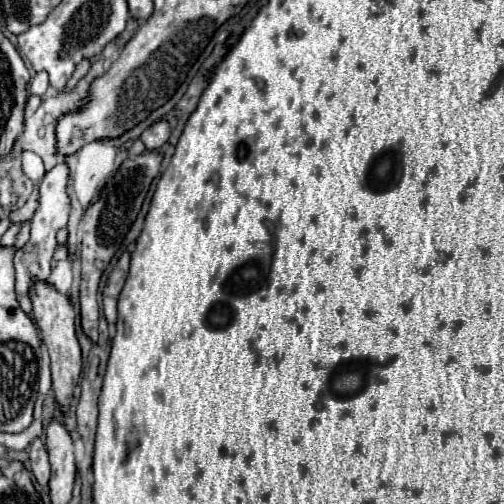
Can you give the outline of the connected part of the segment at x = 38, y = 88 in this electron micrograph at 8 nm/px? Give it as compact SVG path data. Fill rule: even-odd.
M40 71L40 73L36 73L36 77L30 83L30 93L42 97L46 89L48 89L48 75L44 71Z

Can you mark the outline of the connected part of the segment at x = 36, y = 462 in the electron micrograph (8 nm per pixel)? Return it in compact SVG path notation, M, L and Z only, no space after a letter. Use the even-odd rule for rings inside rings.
M34 439L34 443L30 445L30 465L32 465L32 473L36 477L36 481L40 485L48 485L50 479L50 463L48 463L48 451L44 447L44 443L40 439Z

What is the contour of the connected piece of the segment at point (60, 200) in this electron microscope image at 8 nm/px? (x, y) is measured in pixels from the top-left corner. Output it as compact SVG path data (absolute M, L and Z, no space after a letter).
M58 163L40 181L40 197L38 197L38 209L32 217L32 229L30 229L30 241L16 251L14 257L14 269L16 269L16 297L26 315L32 313L32 301L28 297L28 289L36 279L48 279L50 275L50 261L56 249L56 231L68 223L70 215L70 195L66 191L68 185L68 165Z

